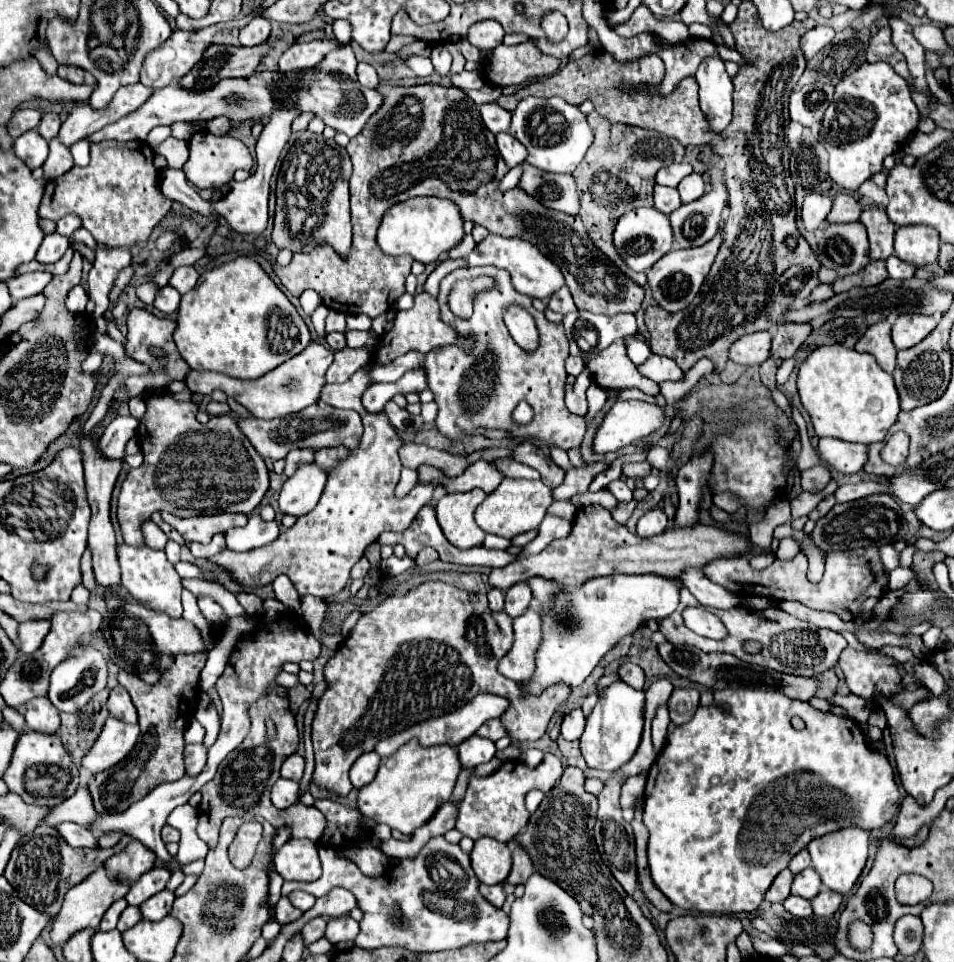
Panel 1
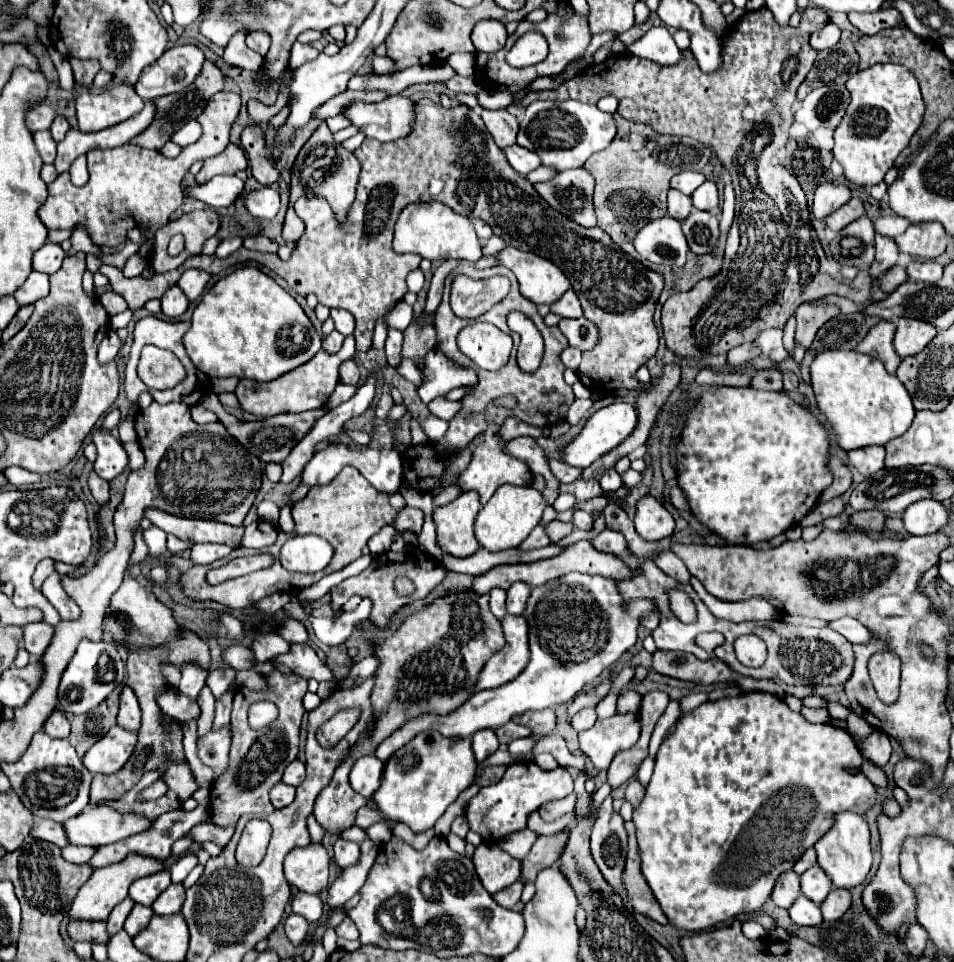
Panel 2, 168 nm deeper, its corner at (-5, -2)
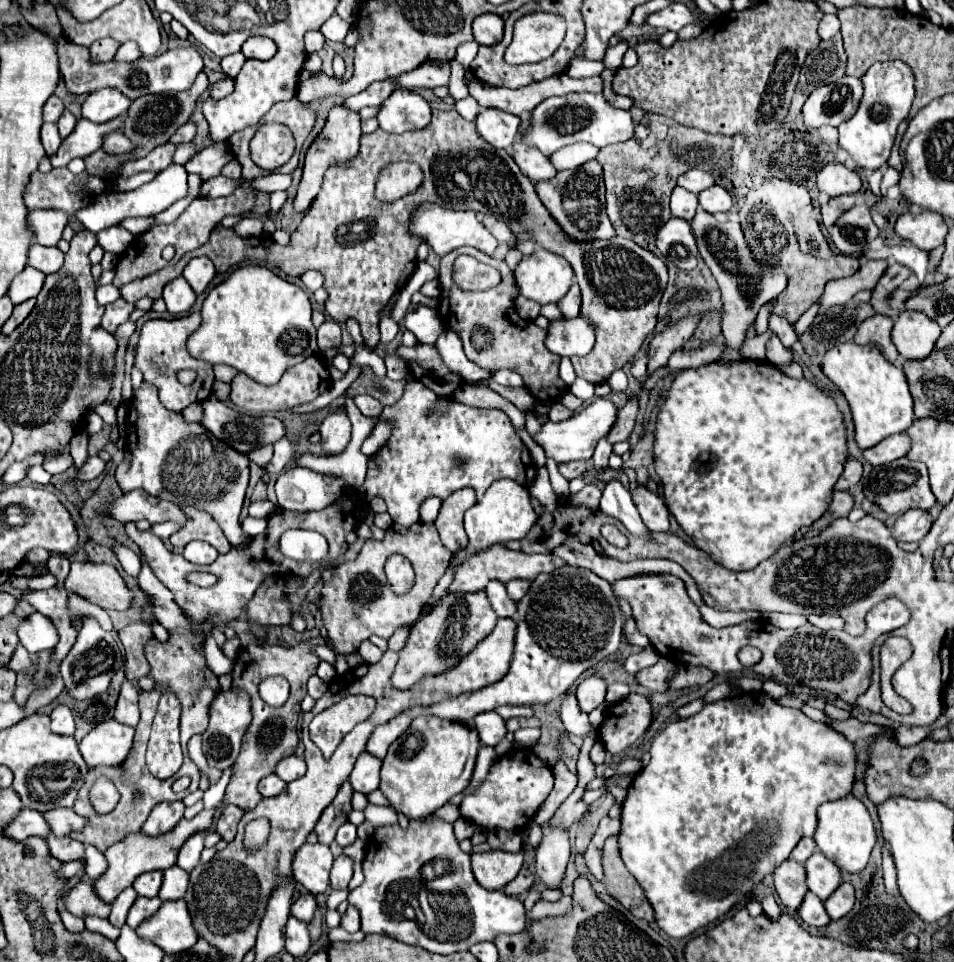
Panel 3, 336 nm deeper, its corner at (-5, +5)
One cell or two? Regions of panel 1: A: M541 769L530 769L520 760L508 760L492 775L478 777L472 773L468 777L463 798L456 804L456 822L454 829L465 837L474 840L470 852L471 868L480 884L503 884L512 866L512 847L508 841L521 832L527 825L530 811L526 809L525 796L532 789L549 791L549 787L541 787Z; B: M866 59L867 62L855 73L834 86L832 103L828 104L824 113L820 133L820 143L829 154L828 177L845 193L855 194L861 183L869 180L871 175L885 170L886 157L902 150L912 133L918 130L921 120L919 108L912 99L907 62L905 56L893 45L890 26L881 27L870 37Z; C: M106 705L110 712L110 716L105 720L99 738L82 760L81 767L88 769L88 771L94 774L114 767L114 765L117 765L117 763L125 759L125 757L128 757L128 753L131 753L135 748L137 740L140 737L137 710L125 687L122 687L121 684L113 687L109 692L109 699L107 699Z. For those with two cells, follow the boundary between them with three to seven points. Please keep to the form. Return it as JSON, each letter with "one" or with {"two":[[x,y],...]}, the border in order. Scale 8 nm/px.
{"A":{"two":[[474,840],[485,835],[507,844]]},"B":{"two":[[867,62],[888,62],[898,74],[909,82]]},"C":{"two":[[110,716],[124,721],[137,724]]}}

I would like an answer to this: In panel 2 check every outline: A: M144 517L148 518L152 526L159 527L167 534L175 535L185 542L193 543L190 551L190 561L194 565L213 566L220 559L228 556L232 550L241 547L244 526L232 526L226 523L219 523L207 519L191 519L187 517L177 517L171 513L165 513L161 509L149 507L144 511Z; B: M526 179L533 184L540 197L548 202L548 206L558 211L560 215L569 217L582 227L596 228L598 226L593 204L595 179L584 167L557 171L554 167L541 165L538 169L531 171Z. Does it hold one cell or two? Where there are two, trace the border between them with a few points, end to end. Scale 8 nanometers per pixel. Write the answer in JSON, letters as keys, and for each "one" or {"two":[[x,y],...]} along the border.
{"A":{"two":[[193,544],[195,542],[223,543],[232,549]]},"B":{"two":[[559,171],[546,181],[532,183]]}}

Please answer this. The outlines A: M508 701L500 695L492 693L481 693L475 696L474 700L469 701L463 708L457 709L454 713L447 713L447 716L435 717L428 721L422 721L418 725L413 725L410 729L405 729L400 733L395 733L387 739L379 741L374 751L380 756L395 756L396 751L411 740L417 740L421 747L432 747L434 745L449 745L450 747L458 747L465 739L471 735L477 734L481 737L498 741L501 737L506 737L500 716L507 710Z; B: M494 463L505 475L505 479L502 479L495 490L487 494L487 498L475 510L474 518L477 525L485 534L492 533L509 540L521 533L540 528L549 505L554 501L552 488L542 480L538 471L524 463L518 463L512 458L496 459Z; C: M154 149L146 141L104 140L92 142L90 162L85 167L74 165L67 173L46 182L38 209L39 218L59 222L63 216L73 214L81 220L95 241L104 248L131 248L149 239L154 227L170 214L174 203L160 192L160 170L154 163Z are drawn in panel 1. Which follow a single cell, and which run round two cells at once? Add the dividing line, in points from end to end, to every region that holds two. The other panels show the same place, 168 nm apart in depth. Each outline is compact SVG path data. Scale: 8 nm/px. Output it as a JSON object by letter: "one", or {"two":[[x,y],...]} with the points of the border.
{"A":{"two":[[499,718],[489,718],[476,733]]},"B":{"two":[[505,478],[509,476],[512,478],[541,480]]},"C":"one"}

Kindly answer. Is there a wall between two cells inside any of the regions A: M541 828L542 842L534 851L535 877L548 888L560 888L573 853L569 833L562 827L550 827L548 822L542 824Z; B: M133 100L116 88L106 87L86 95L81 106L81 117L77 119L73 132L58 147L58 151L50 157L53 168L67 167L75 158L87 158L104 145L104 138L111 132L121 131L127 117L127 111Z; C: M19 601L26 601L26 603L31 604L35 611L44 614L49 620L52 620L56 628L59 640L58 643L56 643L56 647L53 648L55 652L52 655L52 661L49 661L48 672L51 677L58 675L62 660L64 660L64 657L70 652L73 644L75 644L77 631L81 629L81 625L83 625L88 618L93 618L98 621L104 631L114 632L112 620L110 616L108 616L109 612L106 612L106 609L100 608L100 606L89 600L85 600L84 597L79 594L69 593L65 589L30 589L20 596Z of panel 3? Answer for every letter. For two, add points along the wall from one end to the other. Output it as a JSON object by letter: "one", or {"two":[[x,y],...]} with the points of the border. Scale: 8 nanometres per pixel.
{"A":"one","B":{"two":[[126,113],[124,112],[102,123],[96,123],[81,117]]},"C":{"two":[[69,593],[67,596],[67,608],[70,621],[77,630]]}}

